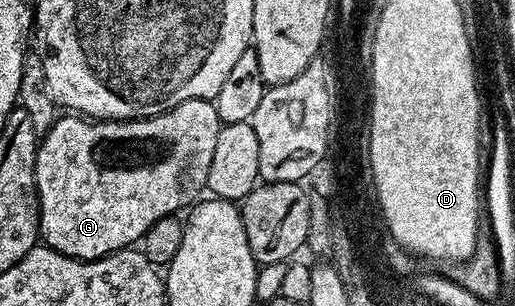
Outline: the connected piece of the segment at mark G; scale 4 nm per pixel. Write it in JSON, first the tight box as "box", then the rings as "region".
{"box":[36,99,222,259],"region":[[[207,99],[182,101],[182,105],[149,119],[93,121],[76,113],[64,113],[61,116],[61,119],[45,135],[43,132],[36,148],[36,192],[40,202],[40,239],[58,253],[69,255],[72,259],[101,259],[115,251],[131,248],[139,244],[140,238],[144,236],[146,229],[150,229],[150,225],[154,225],[154,221],[162,221],[162,217],[167,215],[176,215],[183,207],[191,208],[201,198],[200,190],[203,192],[208,186],[210,160],[214,157],[214,144],[218,142],[218,133],[222,126],[215,102]]]}

